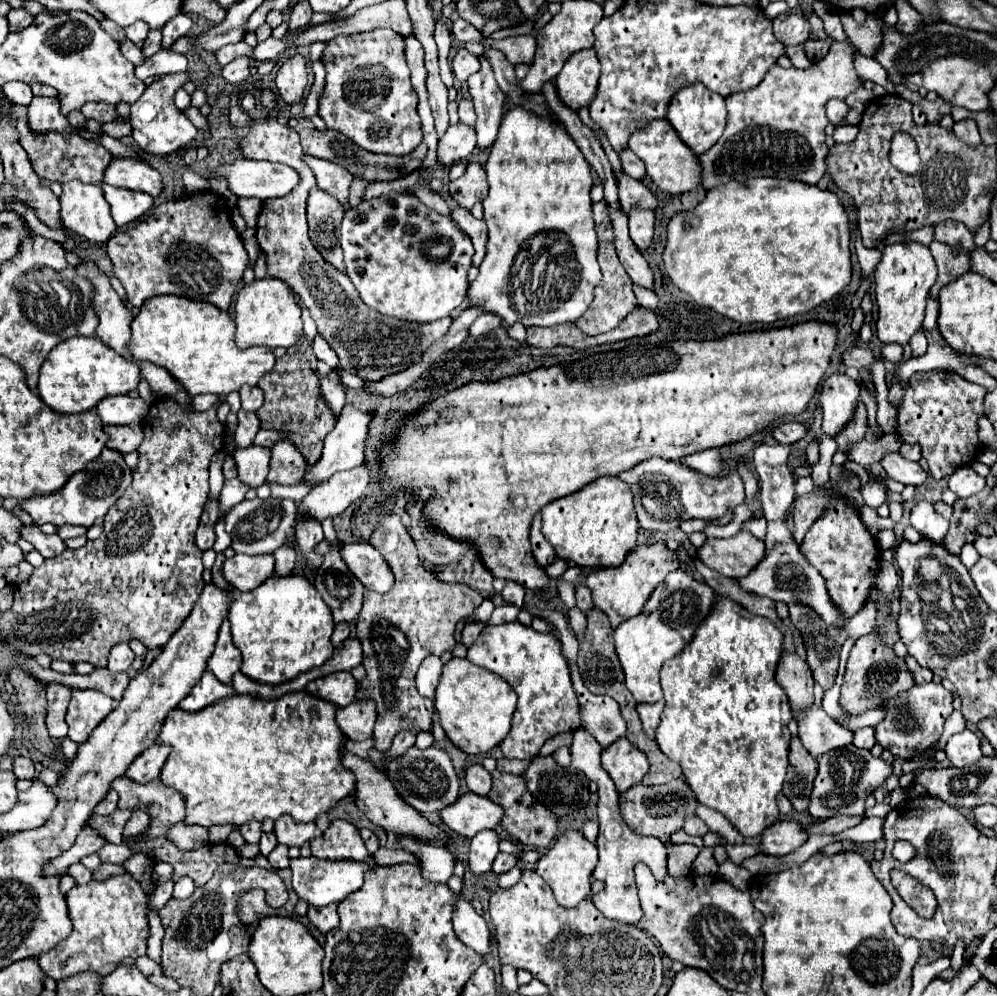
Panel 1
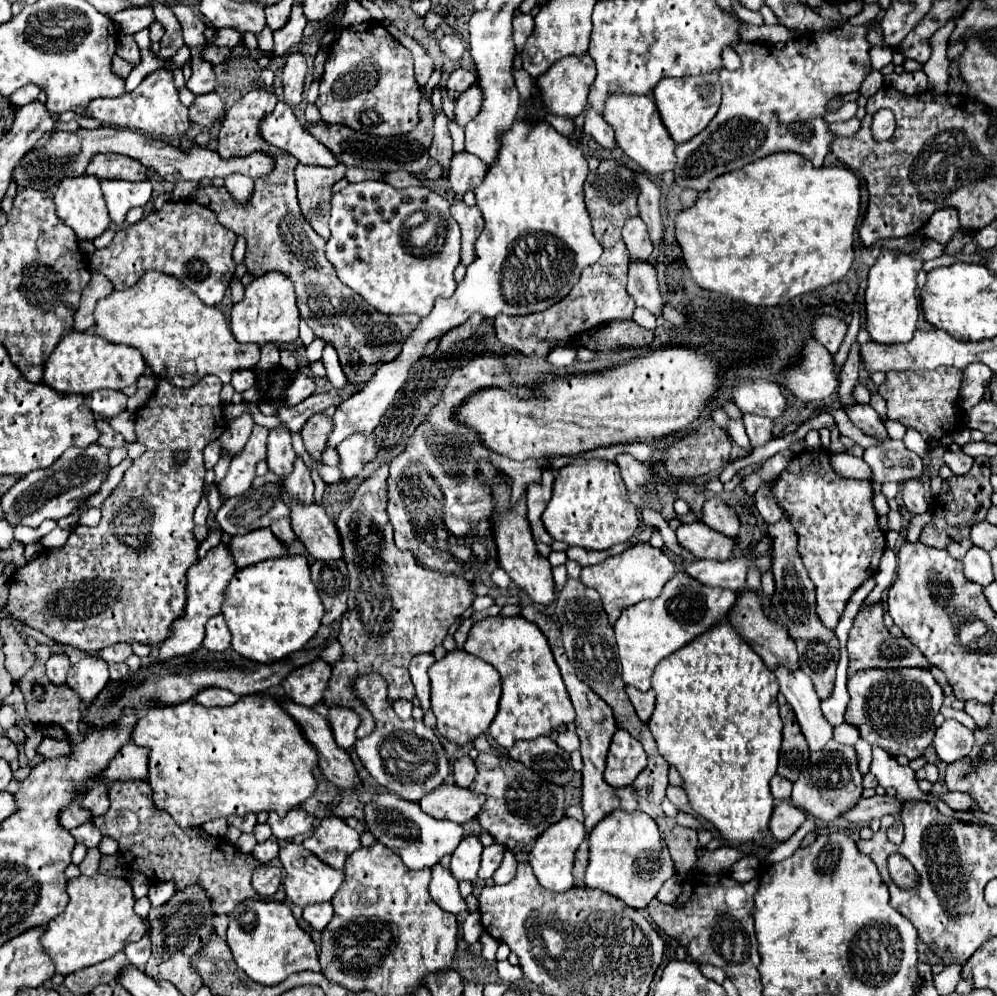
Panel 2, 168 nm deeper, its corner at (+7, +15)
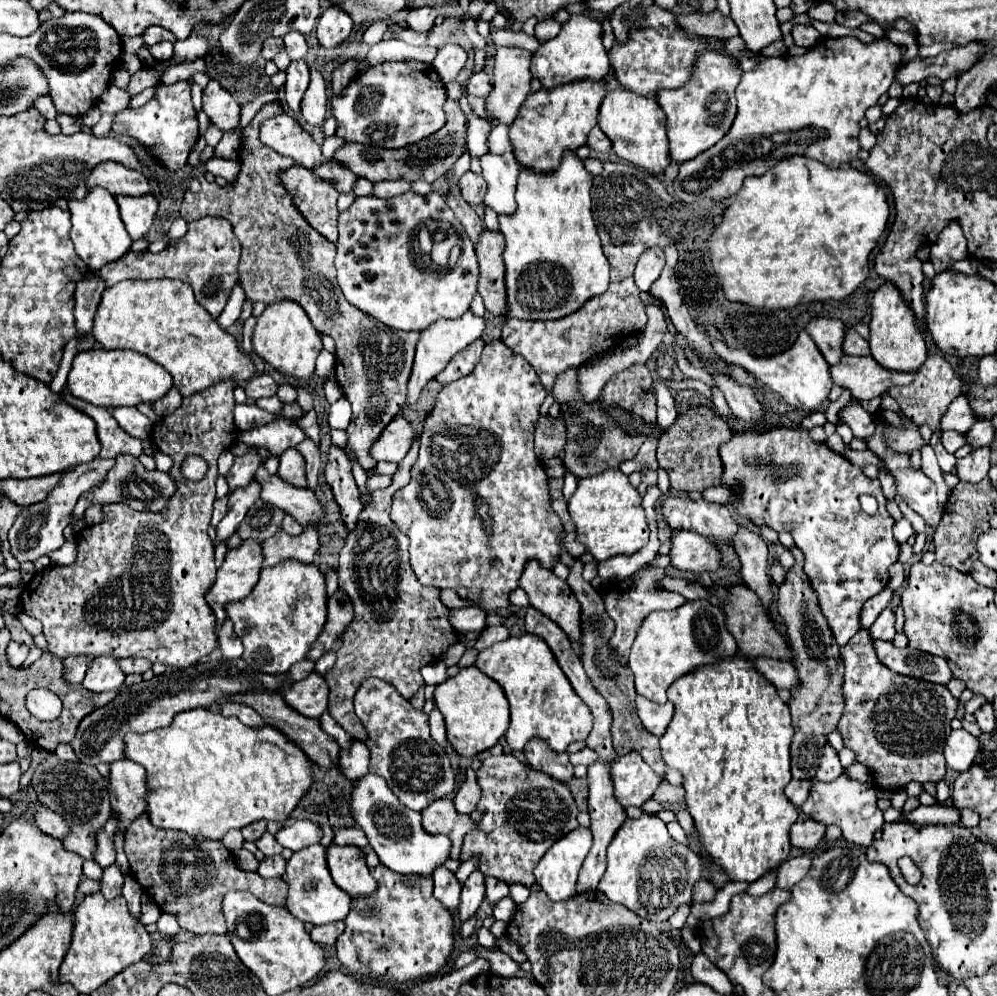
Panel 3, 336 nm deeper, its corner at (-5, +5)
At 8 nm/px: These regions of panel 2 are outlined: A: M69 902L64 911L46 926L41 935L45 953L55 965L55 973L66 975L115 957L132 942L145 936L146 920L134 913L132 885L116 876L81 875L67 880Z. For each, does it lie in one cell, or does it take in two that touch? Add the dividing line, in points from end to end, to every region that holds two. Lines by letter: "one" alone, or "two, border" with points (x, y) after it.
A: one

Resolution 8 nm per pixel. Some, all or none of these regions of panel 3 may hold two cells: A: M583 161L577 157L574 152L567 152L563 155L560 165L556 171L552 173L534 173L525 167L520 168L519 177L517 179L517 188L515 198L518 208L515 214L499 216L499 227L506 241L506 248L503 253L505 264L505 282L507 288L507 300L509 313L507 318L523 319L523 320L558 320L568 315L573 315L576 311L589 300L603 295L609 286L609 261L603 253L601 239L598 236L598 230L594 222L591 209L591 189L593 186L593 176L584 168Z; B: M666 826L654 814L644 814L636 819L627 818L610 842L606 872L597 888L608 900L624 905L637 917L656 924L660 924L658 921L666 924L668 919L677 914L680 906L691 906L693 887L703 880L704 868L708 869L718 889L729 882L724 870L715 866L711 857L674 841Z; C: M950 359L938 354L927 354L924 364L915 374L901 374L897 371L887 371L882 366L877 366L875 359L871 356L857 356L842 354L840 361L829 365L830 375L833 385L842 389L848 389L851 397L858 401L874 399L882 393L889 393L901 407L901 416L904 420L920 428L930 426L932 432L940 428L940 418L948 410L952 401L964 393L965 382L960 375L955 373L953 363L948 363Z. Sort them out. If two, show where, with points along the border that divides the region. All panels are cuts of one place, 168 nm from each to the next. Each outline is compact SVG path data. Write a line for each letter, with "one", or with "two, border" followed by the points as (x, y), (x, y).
A: one
B: one
C: two, border (915, 374), (913, 379), (907, 384), (894, 385), (886, 391)

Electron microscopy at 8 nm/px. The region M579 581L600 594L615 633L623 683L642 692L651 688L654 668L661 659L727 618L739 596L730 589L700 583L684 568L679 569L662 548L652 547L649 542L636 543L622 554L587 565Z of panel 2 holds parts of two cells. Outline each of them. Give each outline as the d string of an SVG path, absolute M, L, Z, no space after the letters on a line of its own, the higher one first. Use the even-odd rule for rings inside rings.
M641 542L629 546L622 554L607 557L598 564L587 565L582 569L579 581L600 594L608 622L610 626L614 626L623 609L639 601L658 597L665 583L678 569L678 565L672 562L662 548Z
M680 568L668 579L658 597L623 609L613 630L625 686L648 691L656 664L727 618L738 596L730 589L708 587Z

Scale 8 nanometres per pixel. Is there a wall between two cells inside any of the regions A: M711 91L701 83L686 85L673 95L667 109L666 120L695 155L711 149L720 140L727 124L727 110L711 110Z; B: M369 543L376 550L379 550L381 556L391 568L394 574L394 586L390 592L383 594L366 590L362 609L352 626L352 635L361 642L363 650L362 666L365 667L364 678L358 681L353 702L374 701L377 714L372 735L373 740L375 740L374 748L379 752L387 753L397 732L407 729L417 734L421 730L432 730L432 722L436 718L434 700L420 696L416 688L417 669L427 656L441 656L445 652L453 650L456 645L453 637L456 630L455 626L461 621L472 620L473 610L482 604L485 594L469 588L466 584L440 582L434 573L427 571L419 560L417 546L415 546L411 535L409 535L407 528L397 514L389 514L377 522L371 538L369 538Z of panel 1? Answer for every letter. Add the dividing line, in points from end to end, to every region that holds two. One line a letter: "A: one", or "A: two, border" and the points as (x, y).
A: one
B: one

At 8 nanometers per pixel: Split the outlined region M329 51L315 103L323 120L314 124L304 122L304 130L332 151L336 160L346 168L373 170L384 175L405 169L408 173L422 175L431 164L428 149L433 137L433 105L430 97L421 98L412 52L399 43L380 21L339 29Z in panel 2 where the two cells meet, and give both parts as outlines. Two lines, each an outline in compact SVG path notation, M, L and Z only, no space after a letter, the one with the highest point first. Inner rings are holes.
M368 21L339 29L329 51L315 103L326 123L347 125L355 131L373 136L402 135L417 127L421 90L415 78L412 52L399 43L382 22Z
M430 97L421 98L419 103L419 121L417 127L410 131L396 136L373 136L361 131L355 131L347 125L330 124L322 120L318 123L303 123L303 128L312 137L325 145L339 163L346 165L346 168L362 168L378 172L390 173L405 169L408 173L422 175L428 170L431 164L429 157L429 142L433 137L433 105Z

